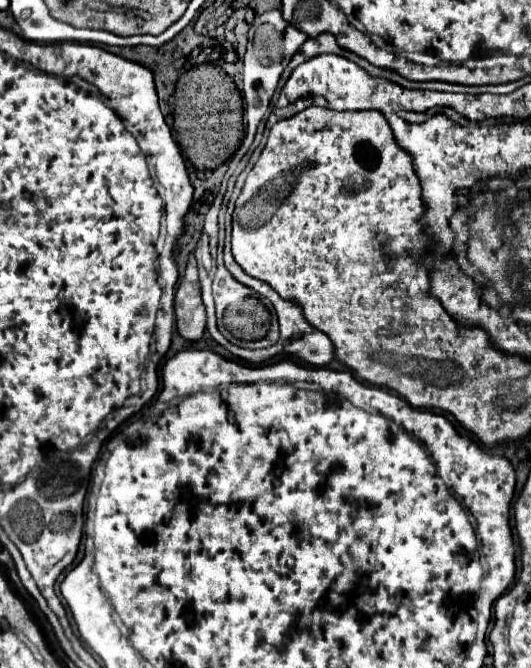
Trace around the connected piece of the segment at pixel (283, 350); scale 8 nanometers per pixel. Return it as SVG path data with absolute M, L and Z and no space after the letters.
M291 308L291 316L283 316L283 336L285 338L285 344L283 342L277 342L273 344L271 348L261 348L261 350L247 350L247 348L239 348L235 344L231 344L219 330L217 330L217 322L215 322L215 312L207 314L207 330L209 334L213 336L213 340L217 340L223 348L227 348L233 356L245 360L245 362L253 362L253 364L261 364L277 354L285 354L285 356L291 356L291 358L301 358L303 362L309 362L313 366L325 366L329 364L331 360L335 360L335 346L331 346L331 340L325 332L319 332L317 328L311 328L311 324L307 324L307 320L303 320L303 312L295 312L295 308Z

